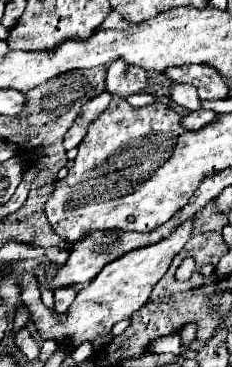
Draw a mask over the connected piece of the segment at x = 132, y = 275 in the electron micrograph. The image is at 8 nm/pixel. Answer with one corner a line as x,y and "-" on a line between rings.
188,219
182,223
168,239
158,241
156,245
134,249
122,257
118,257
114,263
108,263
94,281
90,281
84,289
78,291
70,311
66,315
56,315
56,311
48,309
42,299
40,291
36,289
36,275
34,273
22,273
22,303
28,305
32,313
32,321
36,325
36,331
42,339
52,339
58,345
70,341
70,349
76,349
84,341
92,343
94,351
104,349
114,337
112,337
112,327
122,321
132,317
134,311
138,311
150,297
152,287
164,277
168,271
172,259
176,253
186,245
186,241
192,235
194,219

